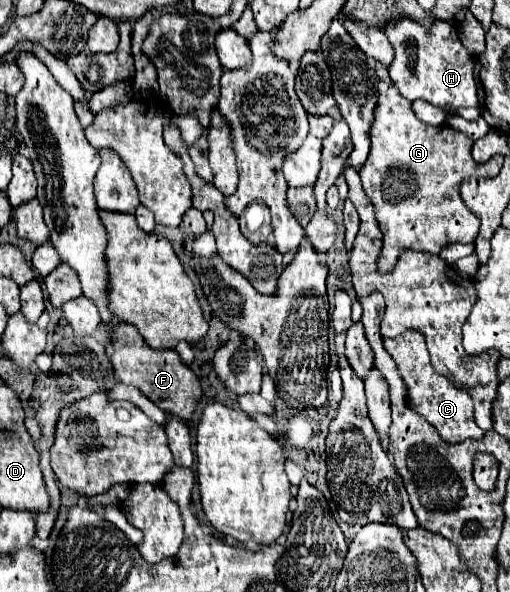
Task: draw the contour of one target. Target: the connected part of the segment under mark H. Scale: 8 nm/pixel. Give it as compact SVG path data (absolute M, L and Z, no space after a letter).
M400 19L388 23L384 27L384 33L390 39L396 53L394 63L388 71L394 81L394 87L400 91L402 97L410 101L422 99L450 111L456 111L460 107L478 107L474 57L460 43L460 37L454 31L452 23L436 21L430 33L426 33L426 29L420 23L412 19Z

